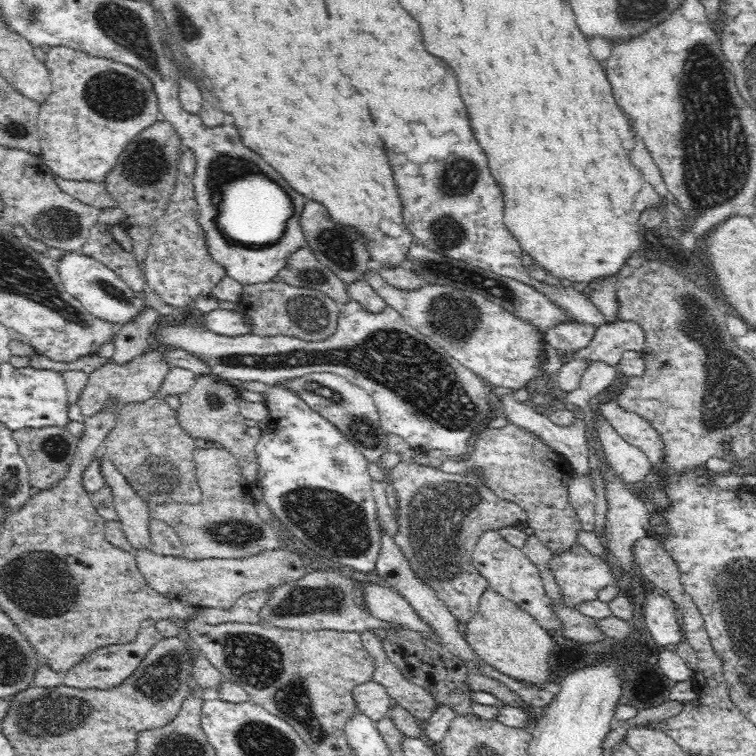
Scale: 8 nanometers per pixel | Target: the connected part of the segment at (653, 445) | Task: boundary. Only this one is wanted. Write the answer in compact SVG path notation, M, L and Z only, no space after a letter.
M614 400L597 405L616 432L632 446L639 448L656 470L663 465L663 442L658 431L643 417L618 406Z

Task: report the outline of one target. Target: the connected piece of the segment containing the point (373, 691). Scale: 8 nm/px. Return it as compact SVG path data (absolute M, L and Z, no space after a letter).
M373 680L358 686L353 691L352 698L355 699L359 713L367 715L374 722L386 717L387 712L395 705L386 688Z

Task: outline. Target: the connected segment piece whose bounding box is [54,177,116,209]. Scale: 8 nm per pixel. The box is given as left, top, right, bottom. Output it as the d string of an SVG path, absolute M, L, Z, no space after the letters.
M54 177L60 191L71 195L76 201L98 209L116 206L116 202L108 195L104 183L70 181Z

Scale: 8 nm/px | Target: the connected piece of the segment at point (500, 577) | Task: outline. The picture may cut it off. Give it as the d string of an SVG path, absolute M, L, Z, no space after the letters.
M488 530L483 532L474 546L471 559L476 570L488 581L489 587L494 592L512 601L530 617L536 619L538 625L544 629L559 632L560 620L553 610L553 604L544 595L540 576L536 565L526 556L522 549L506 541L498 531Z

